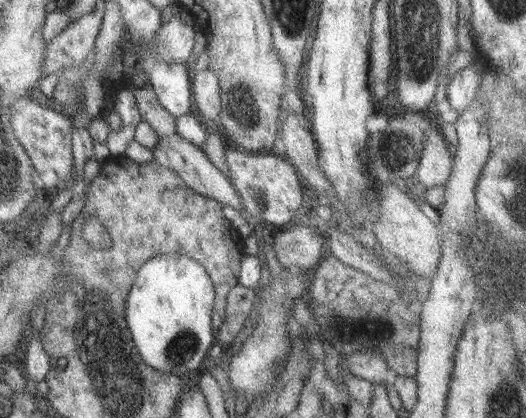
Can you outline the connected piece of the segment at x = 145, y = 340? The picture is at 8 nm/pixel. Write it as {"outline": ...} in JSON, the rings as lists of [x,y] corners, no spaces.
{"outline":[[[168,253],[158,255],[144,263],[130,288],[126,300],[125,319],[142,361],[160,373],[178,376],[185,381],[190,377],[195,377],[208,349],[211,346],[217,346],[216,332],[211,324],[214,300],[213,281],[200,262],[183,255]]]}

